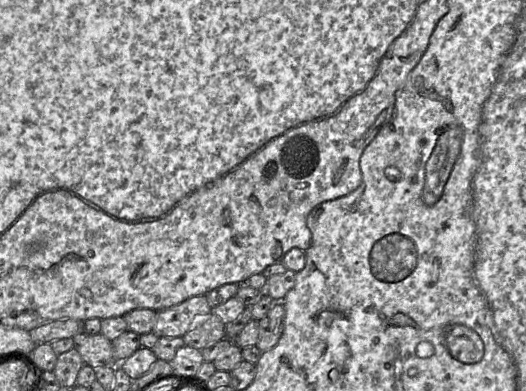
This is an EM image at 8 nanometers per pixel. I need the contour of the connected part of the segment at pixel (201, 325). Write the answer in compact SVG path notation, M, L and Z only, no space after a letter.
M213 311L197 322L182 337L186 346L201 350L225 338L225 324Z

